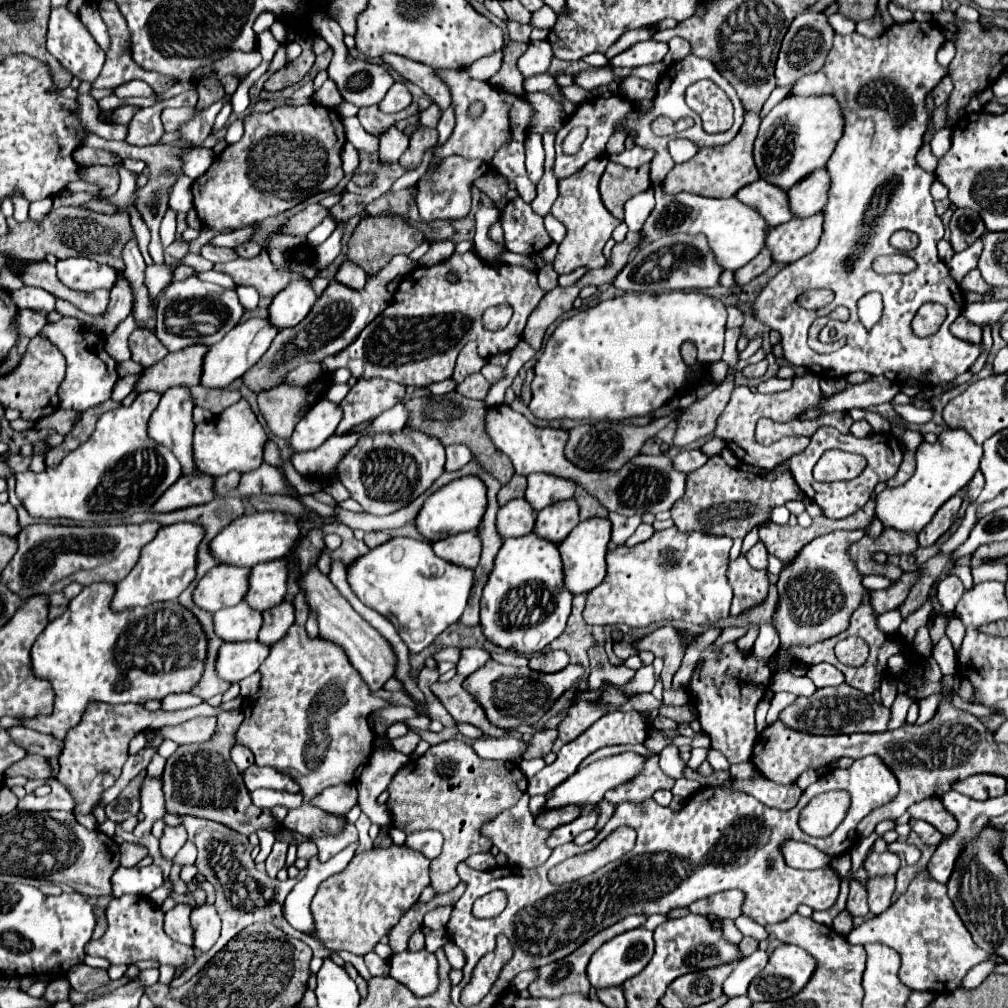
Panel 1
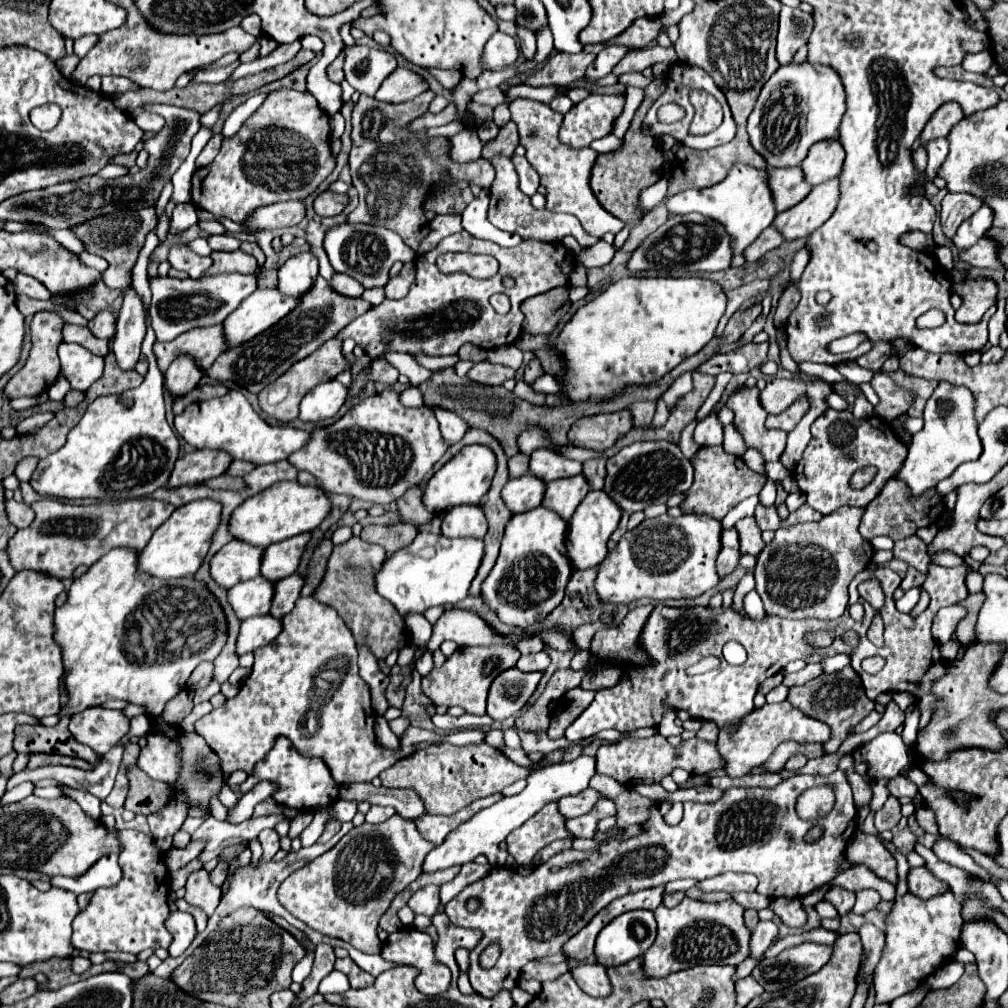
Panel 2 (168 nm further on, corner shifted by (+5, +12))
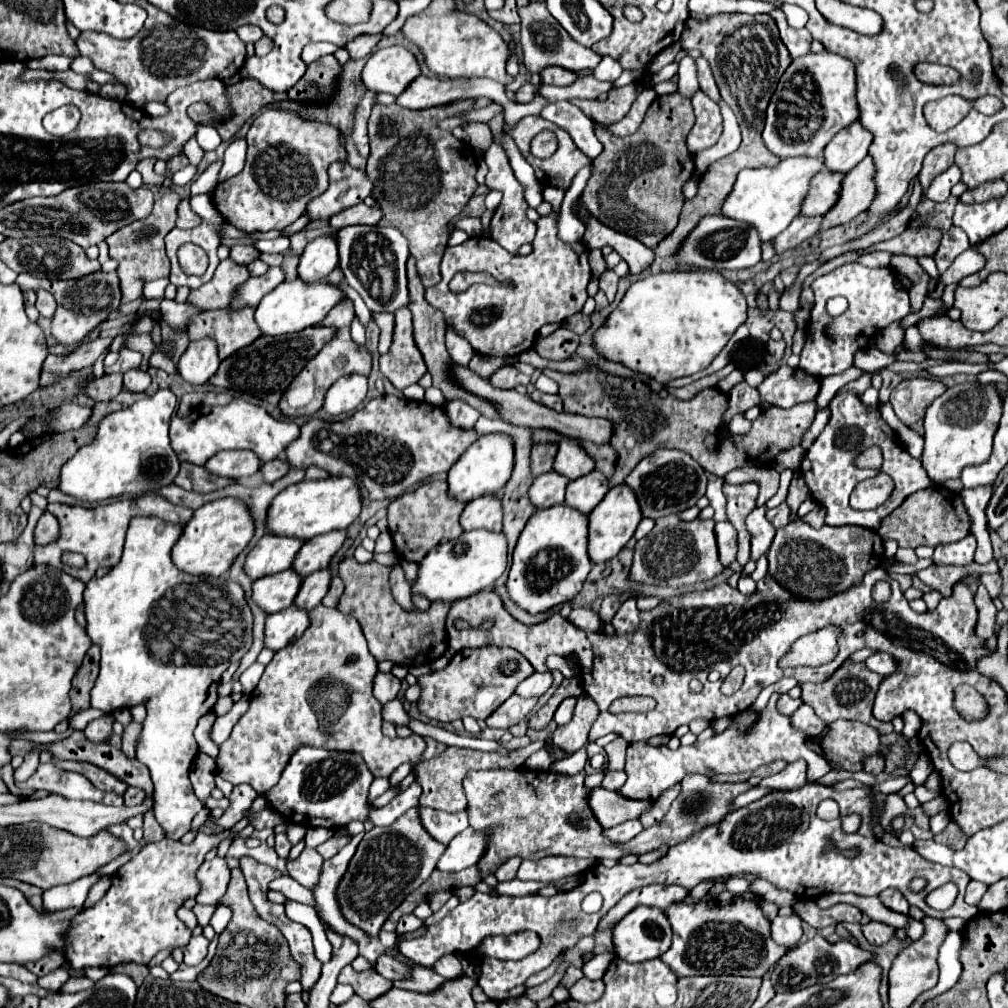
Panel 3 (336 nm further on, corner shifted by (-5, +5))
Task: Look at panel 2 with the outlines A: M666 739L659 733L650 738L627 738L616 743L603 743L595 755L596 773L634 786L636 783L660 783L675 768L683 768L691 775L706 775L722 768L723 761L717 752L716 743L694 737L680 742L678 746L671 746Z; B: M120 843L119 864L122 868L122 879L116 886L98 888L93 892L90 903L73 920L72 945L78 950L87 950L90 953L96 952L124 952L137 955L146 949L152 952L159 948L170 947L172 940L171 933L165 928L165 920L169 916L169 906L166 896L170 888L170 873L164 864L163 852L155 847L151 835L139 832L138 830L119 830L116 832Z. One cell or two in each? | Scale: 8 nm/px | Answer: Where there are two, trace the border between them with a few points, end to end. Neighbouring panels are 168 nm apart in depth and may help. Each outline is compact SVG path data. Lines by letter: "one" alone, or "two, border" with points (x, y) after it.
A: one
B: one

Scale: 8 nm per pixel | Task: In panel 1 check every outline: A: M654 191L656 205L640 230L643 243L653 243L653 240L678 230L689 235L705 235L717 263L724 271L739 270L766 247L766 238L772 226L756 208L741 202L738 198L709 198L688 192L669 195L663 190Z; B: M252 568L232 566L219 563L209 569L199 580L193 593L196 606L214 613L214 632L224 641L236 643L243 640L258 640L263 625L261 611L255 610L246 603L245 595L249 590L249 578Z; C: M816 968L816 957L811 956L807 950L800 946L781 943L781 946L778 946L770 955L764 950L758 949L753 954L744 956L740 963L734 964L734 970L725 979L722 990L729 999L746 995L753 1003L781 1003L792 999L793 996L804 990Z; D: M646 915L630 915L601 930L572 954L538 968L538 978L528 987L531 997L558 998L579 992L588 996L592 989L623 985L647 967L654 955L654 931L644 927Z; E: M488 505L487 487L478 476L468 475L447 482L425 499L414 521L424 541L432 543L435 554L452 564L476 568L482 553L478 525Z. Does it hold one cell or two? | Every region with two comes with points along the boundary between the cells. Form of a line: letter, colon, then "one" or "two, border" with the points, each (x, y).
A: one
B: two, border (243, 600), (232, 606), (221, 607), (213, 612)
C: two, border (770, 955), (764, 966), (748, 984), (746, 995)
D: two, border (643, 927), (639, 926), (628, 929), (614, 935), (590, 957), (586, 973), (592, 988)
E: two, border (477, 529), (455, 532), (432, 543)

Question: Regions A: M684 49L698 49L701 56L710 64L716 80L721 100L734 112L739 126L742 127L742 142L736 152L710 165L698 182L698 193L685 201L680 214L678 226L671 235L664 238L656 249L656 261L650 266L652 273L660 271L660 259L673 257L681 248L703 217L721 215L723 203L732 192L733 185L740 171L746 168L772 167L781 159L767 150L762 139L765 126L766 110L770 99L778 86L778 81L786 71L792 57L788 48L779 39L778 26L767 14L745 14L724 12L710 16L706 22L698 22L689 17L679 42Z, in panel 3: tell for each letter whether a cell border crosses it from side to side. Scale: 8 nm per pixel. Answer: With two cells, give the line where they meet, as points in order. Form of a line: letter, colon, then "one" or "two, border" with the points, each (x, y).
A: one

